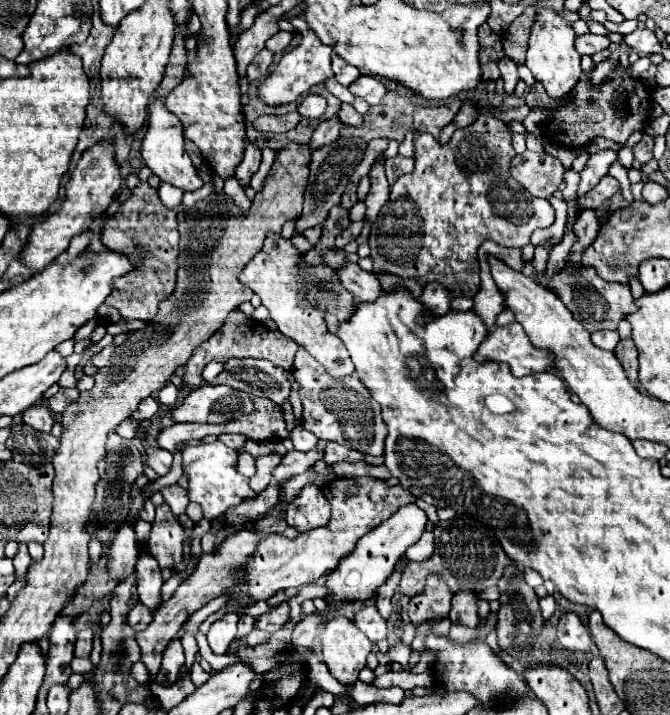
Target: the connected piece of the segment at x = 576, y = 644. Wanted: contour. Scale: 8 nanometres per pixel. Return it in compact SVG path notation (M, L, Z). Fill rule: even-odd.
M563 612L557 624L557 638L559 642L573 652L589 652L593 650L593 640L583 624L581 616L575 612Z

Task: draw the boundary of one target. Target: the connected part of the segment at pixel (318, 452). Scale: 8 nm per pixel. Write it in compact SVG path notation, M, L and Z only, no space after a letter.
M317 446L311 448L309 452L297 452L297 450L287 452L283 456L283 462L273 470L271 484L277 484L277 482L281 482L285 478L291 478L291 476L297 476L297 474L309 470L315 462L323 460L323 456L325 456L325 450L317 448Z

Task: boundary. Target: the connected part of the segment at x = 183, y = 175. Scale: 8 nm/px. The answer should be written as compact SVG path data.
M155 100L149 106L149 128L147 134L143 138L143 146L141 146L141 156L145 160L145 164L153 170L153 174L157 174L161 178L161 182L169 182L175 188L181 188L183 192L195 192L199 190L205 182L199 178L197 168L191 164L189 156L183 150L183 130L181 124L177 122L177 116L173 116L167 108L163 100Z

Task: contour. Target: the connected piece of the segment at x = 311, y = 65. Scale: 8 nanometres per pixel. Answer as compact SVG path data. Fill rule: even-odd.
M291 18L291 24L303 36L301 44L295 48L295 52L285 54L285 58L281 58L275 74L269 74L259 84L259 98L261 98L261 102L265 102L267 106L273 106L273 108L279 108L279 106L285 106L289 102L295 102L311 86L315 86L319 82L325 82L327 78L333 76L333 70L331 70L331 54L333 54L333 50L329 46L321 44L317 34L305 24L303 18Z

